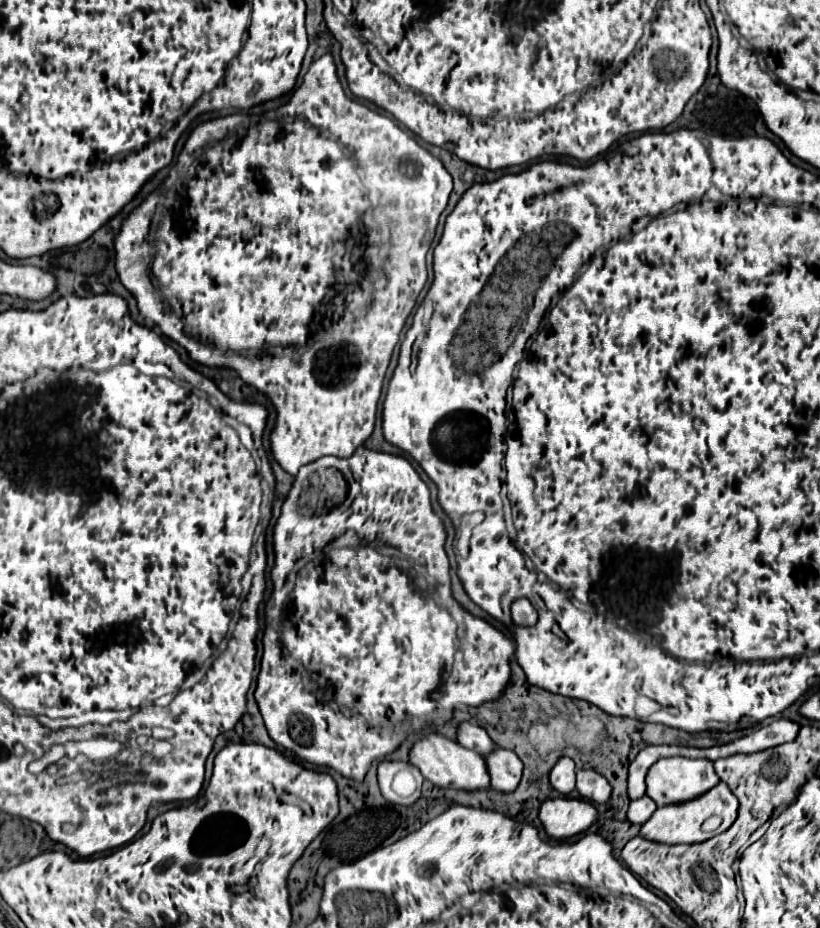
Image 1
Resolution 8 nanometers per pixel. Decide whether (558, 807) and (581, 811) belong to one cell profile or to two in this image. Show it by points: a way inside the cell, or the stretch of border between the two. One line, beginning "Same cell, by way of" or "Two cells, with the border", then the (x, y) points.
Same cell, by way of (578, 809)

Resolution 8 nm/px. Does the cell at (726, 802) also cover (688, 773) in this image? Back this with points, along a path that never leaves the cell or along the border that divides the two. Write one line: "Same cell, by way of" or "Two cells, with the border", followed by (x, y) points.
Two cells, with the border (658, 807), (698, 798), (711, 790), (711, 788), (717, 786), (720, 781)

